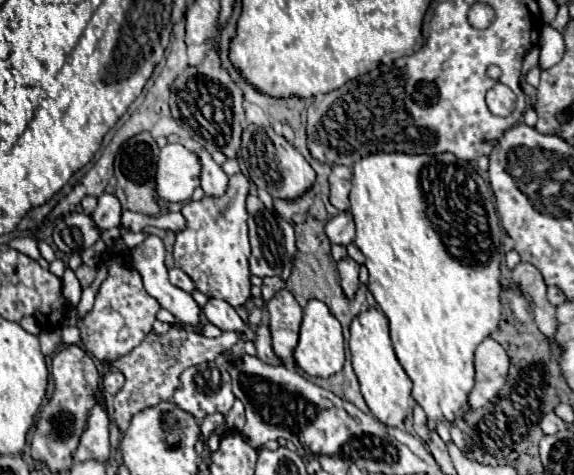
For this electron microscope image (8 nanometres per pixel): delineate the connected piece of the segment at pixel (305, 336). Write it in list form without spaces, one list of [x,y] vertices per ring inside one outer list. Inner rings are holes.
[[[309,300],[303,310],[303,322],[299,332],[299,344],[295,346],[293,358],[297,366],[307,372],[309,376],[329,378],[337,374],[343,368],[345,362],[345,344],[343,344],[343,332],[339,320],[329,312],[327,304],[321,300]]]

